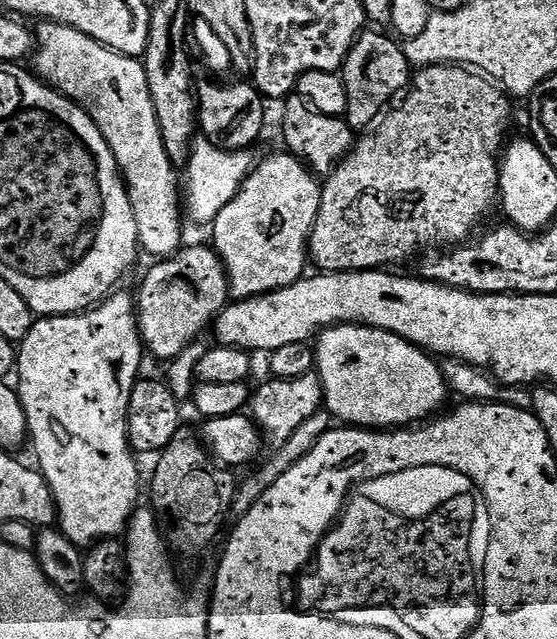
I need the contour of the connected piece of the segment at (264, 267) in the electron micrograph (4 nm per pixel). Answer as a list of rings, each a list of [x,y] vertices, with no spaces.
[[[281,153],[268,155],[251,169],[212,223],[212,249],[225,271],[229,293],[238,300],[297,282],[308,266],[306,241],[318,214],[320,186],[297,158]]]

